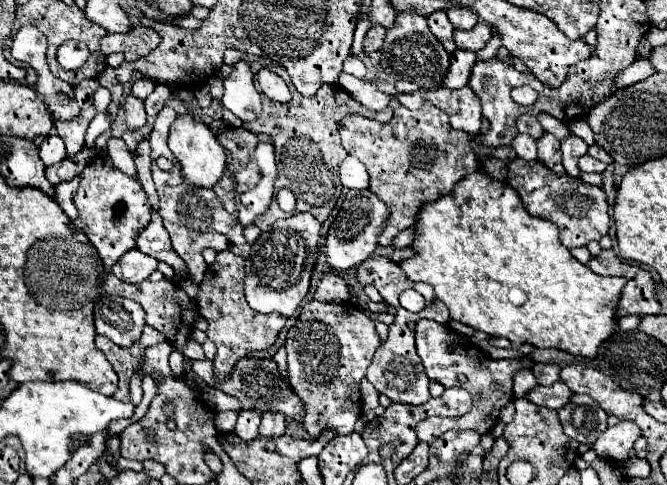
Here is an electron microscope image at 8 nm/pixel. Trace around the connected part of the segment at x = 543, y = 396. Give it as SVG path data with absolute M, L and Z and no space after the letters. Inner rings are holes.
M559 380L553 386L539 386L537 384L525 398L531 400L533 404L557 410L557 408L563 408L567 404L567 400L571 398L571 390L567 388L567 384L563 384Z

